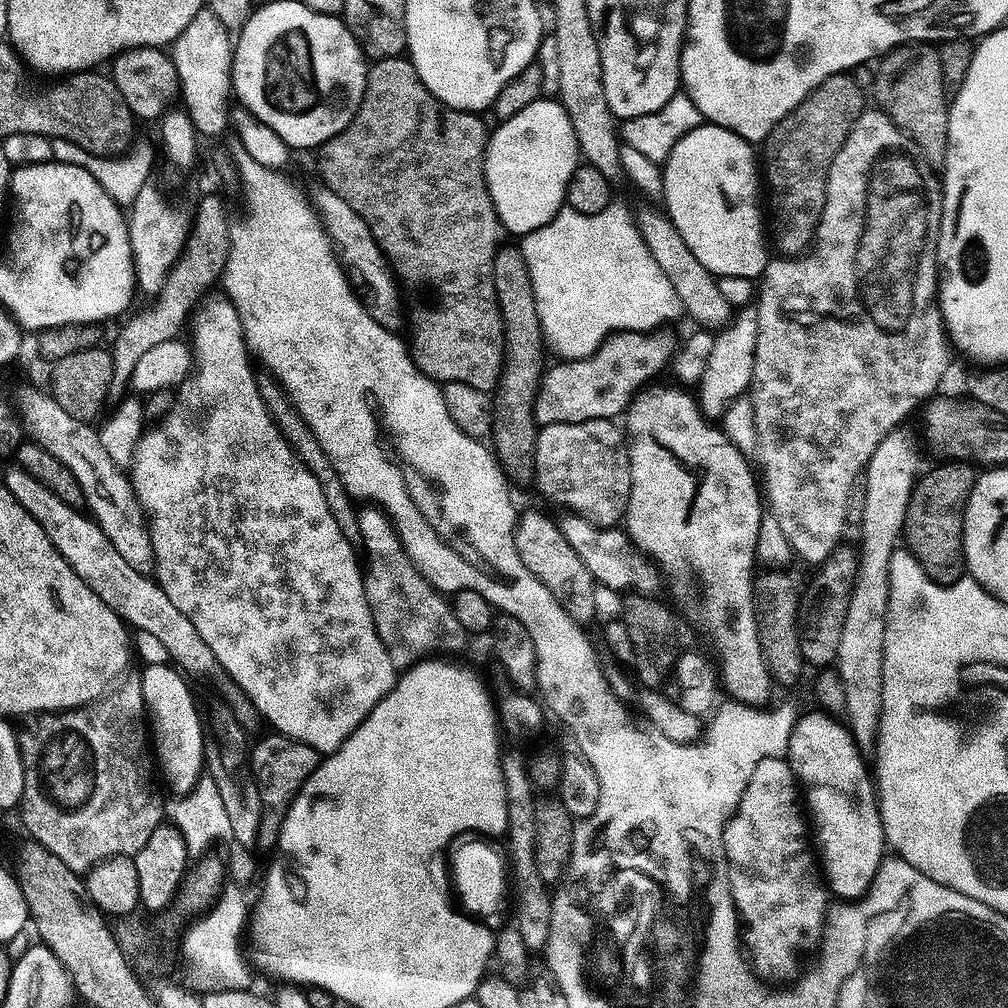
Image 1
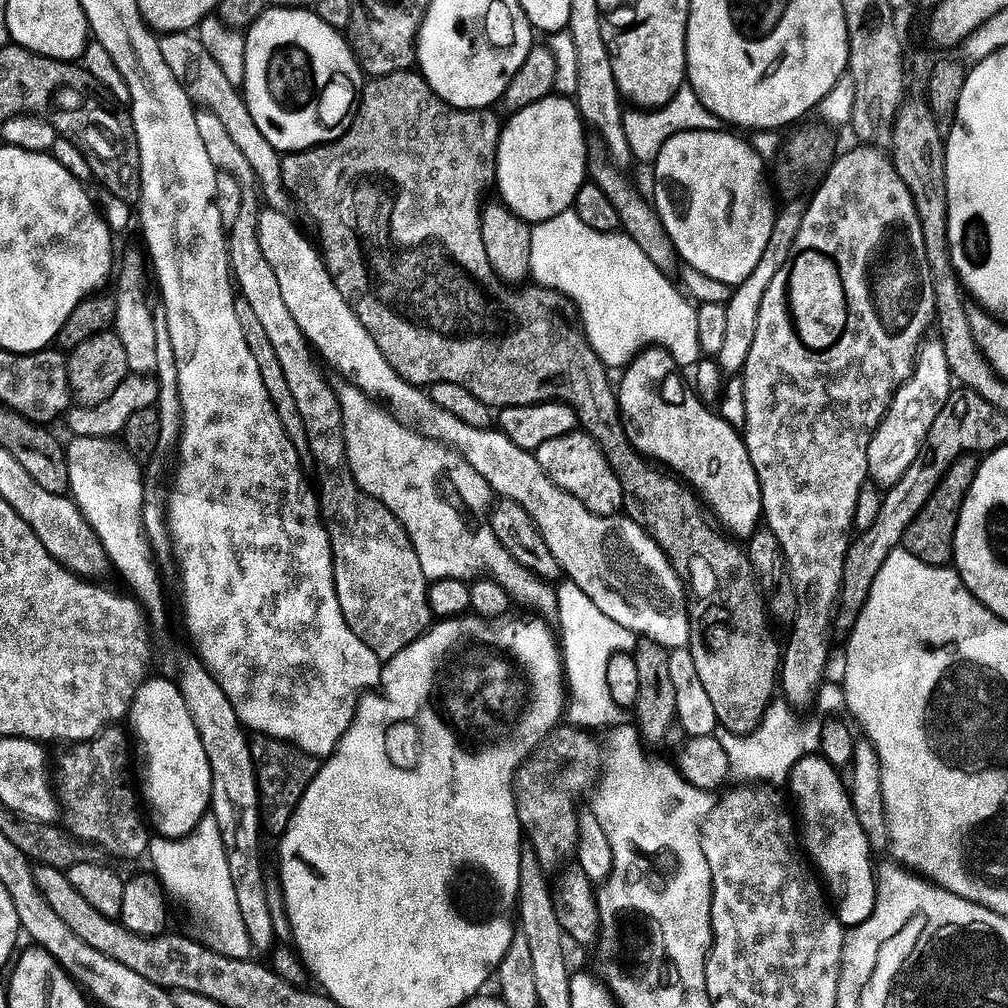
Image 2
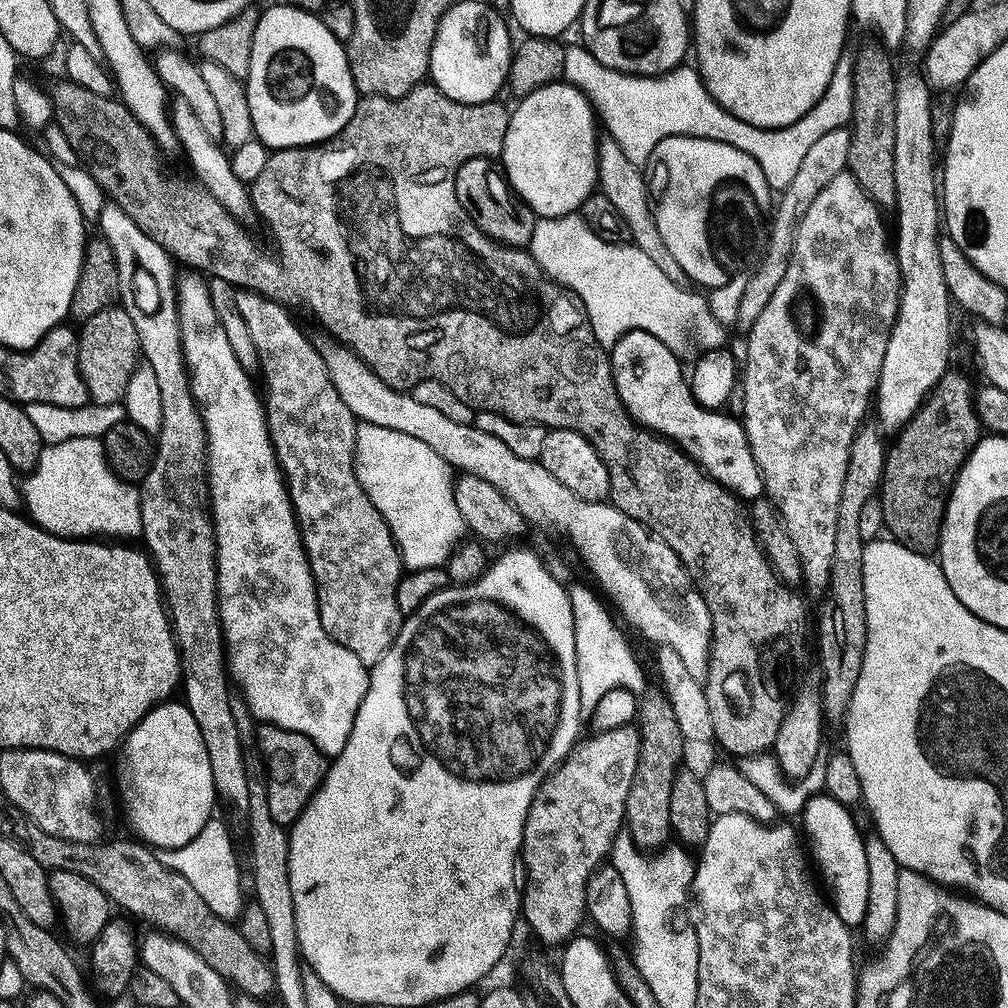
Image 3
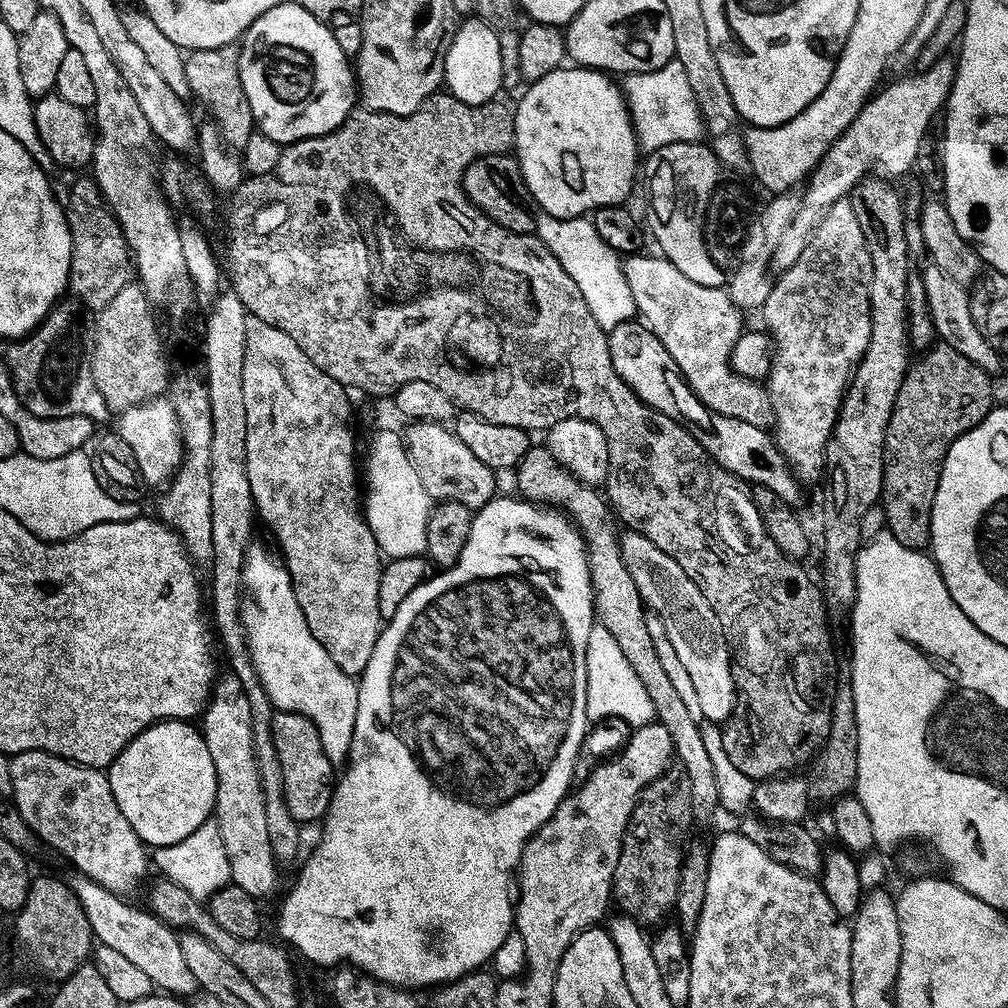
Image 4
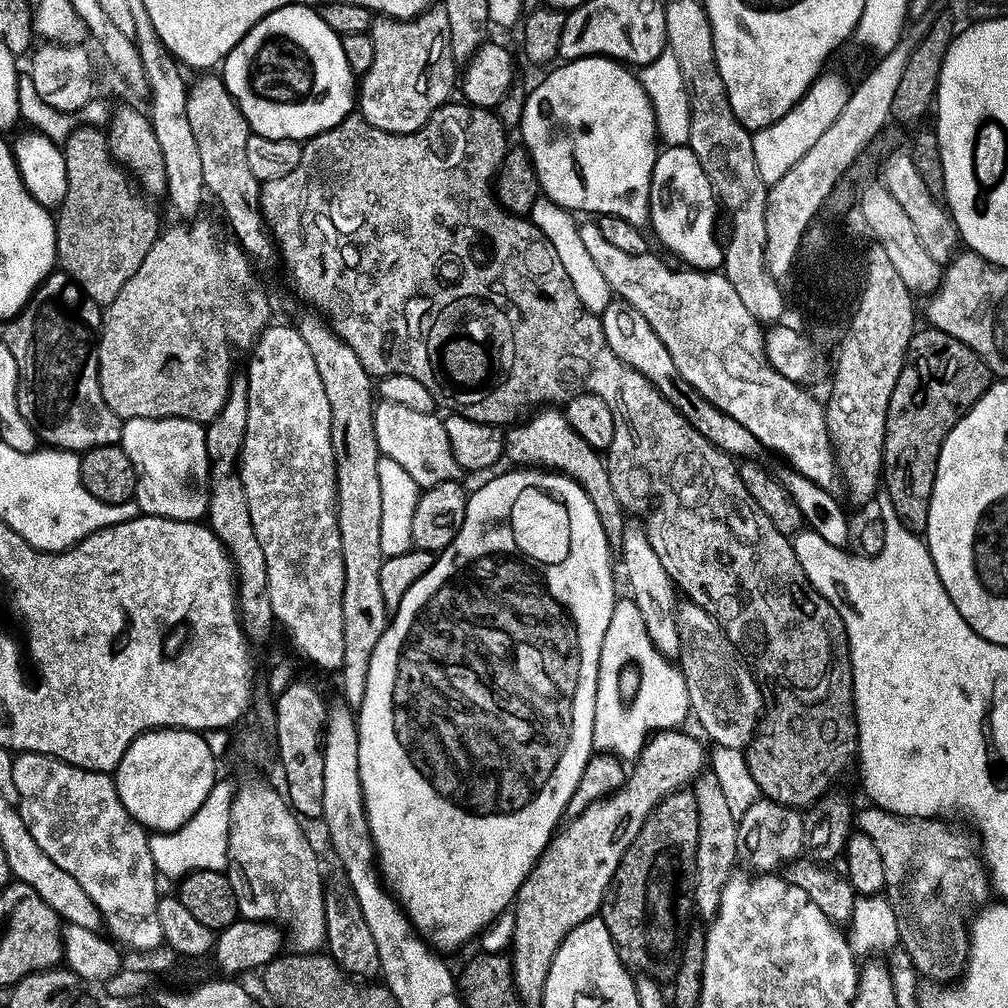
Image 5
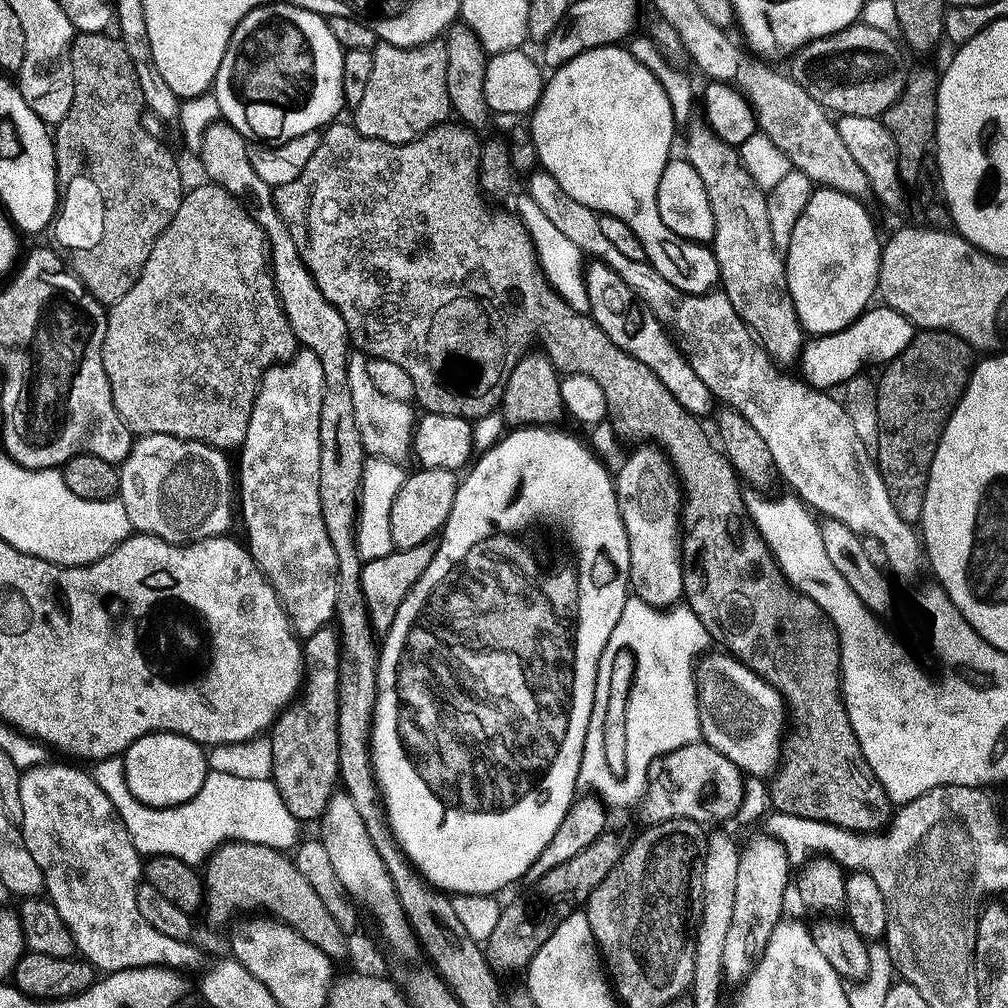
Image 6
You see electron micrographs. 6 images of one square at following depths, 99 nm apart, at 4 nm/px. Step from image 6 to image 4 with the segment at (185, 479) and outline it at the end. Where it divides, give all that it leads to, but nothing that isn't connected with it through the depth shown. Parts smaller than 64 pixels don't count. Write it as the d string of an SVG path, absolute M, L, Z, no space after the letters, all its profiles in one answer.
M161 398L134 406L122 413L119 420L118 434L130 445L130 450L134 450L134 458L138 458L145 485L149 489L163 489L171 484L173 476L184 460L184 439L171 399Z

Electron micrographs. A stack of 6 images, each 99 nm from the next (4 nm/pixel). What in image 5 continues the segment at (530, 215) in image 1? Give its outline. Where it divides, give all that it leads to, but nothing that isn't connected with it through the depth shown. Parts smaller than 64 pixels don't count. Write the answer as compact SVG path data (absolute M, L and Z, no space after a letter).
M592 56L588 60L577 60L565 63L564 68L552 72L540 85L533 87L528 94L525 106L524 121L522 125L523 147L527 148L528 155L532 157L532 164L540 179L540 191L547 199L552 200L560 208L566 208L573 214L580 212L593 212L596 218L601 216L617 216L634 226L644 230L649 227L652 218L652 175L658 155L658 133L656 131L656 115L654 106L640 84L640 77L631 67L625 66L614 60L605 60L603 56Z

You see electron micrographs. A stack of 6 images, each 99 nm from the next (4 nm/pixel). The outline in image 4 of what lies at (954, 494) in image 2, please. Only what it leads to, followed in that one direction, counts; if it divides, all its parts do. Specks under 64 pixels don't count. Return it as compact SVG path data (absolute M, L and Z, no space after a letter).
M943 342L929 347L920 361L913 363L904 377L904 385L898 394L894 414L884 443L884 495L882 509L888 519L887 531L902 546L915 552L924 552L932 543L932 511L934 498L938 494L940 475L944 469L944 459L959 436L966 435L976 428L992 413L996 400L996 388L992 385L993 377L982 366L970 362L963 354L958 354L954 346Z

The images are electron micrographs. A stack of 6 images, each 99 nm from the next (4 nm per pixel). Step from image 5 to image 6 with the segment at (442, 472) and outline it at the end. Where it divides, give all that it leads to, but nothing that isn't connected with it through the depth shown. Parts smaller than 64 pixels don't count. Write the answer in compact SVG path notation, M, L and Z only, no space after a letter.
M359 350L353 351L348 360L350 394L354 394L354 416L358 418L358 428L362 434L364 451L369 457L393 460L394 463L403 465L404 459L407 456L411 457L414 452L418 423L417 409L412 404L385 398L374 386L374 382L370 382L368 361L369 357Z

